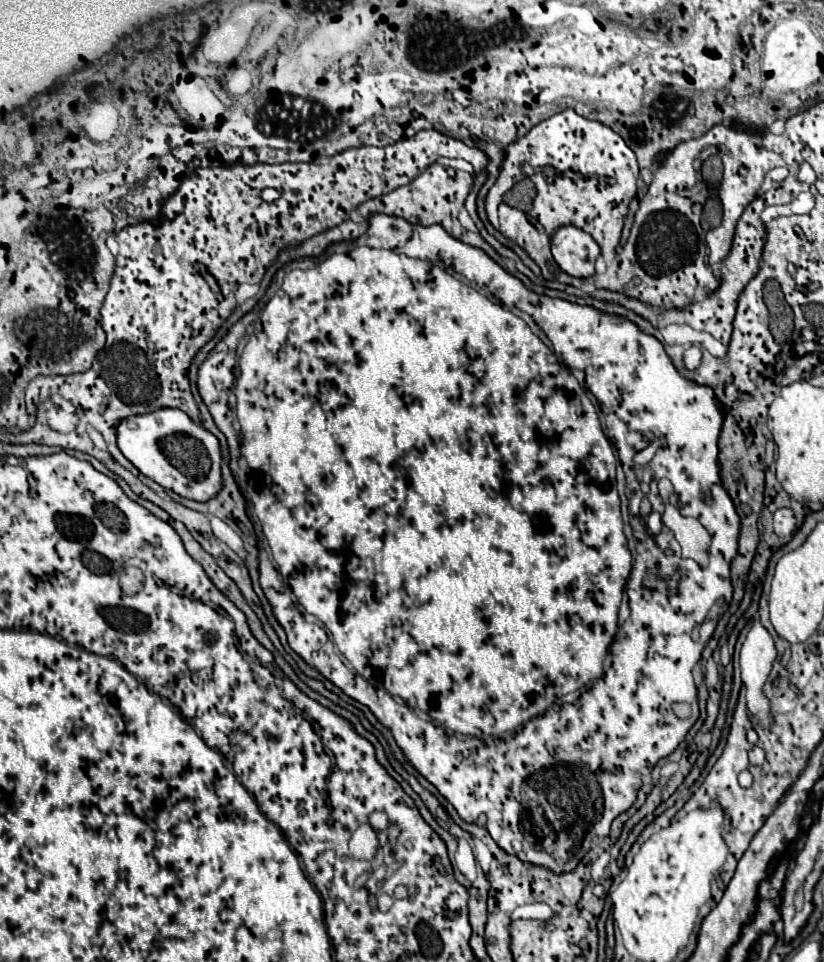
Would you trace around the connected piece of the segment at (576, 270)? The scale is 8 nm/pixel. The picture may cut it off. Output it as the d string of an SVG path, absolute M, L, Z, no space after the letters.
M561 226L553 236L551 252L559 268L569 276L589 278L595 274L599 246L583 230L575 226Z

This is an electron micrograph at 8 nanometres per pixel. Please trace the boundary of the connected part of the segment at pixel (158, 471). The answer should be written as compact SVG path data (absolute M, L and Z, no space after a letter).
M165 408L145 416L125 418L117 426L117 444L141 474L183 498L207 502L223 488L219 440L181 410Z

